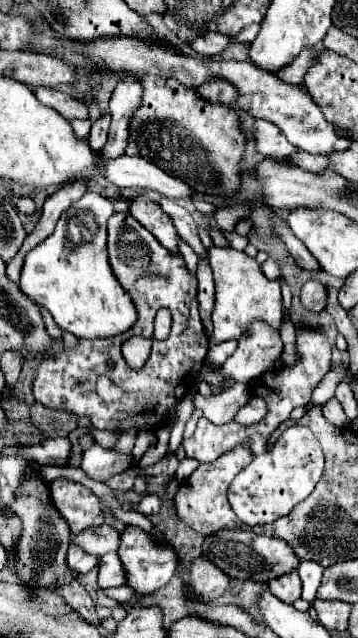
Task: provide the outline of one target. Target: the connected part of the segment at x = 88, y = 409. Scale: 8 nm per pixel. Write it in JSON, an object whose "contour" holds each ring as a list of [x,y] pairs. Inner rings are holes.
{"contour":[[[128,212],[112,214],[108,220],[108,262],[116,280],[130,294],[134,308],[138,310],[138,320],[124,334],[102,338],[102,340],[78,340],[76,348],[72,350],[64,348],[58,354],[42,358],[32,390],[36,400],[42,402],[46,408],[66,410],[76,416],[86,416],[92,420],[94,428],[98,430],[108,430],[108,432],[158,430],[170,420],[170,410],[184,398],[186,388],[190,388],[196,382],[196,376],[200,374],[200,368],[208,350],[208,336],[204,332],[204,326],[198,314],[198,302],[196,302],[198,282],[196,282],[196,276],[186,268],[182,254],[170,252],[168,248],[164,248],[138,220],[130,218]],[[164,306],[172,312],[172,328],[166,340],[158,340],[154,338],[154,316]],[[136,334],[152,340],[152,354],[142,370],[132,370],[120,354],[120,344],[126,338]]]}

